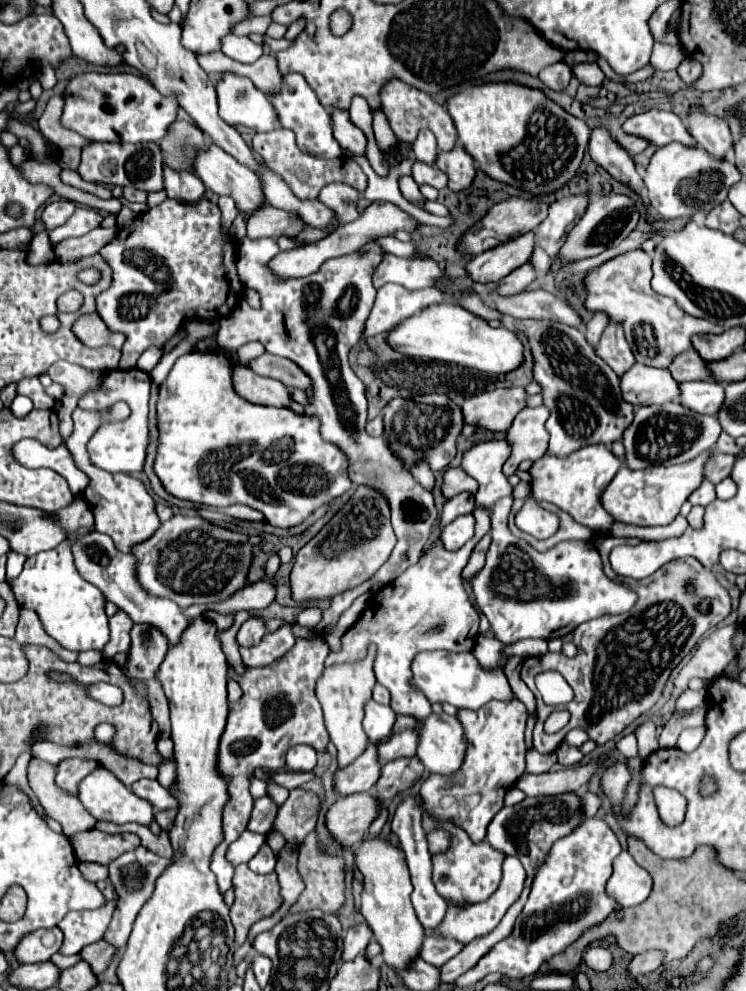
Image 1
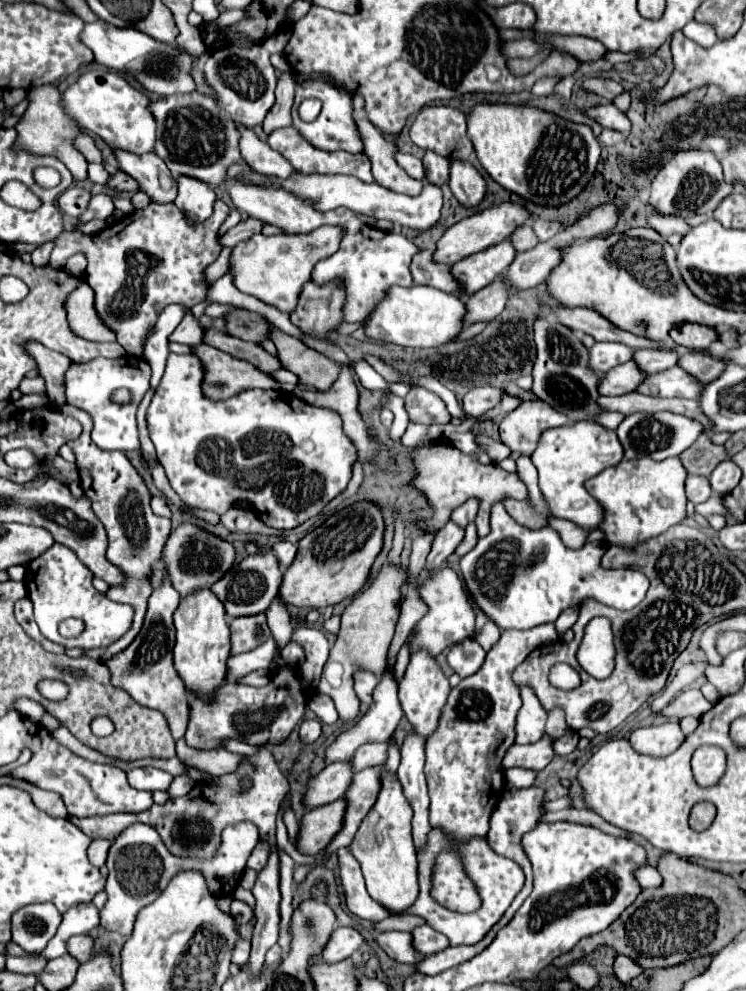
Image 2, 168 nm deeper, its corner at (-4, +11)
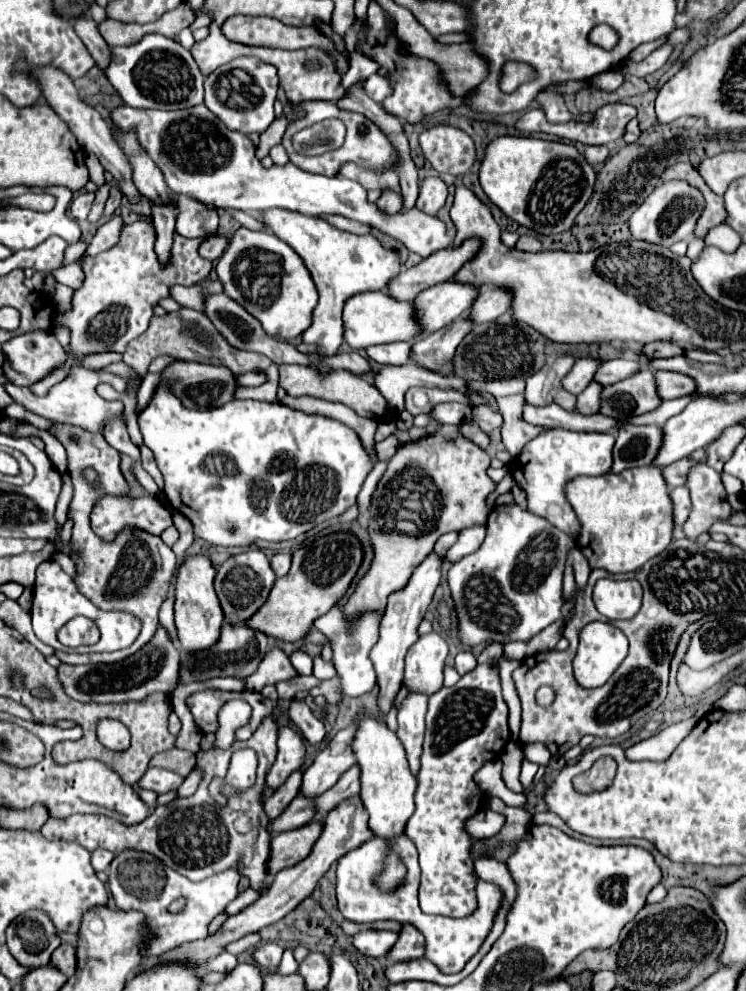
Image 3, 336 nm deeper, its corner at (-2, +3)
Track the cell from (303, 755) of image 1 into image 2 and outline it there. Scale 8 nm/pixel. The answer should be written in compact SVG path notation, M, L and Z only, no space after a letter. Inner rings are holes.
M304 720L300 724L300 740L302 744L314 744L320 736L320 730L322 730L322 724L318 720Z

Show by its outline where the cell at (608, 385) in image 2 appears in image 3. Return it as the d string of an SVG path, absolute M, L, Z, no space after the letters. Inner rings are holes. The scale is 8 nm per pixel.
M590 382L586 390L576 398L576 414L596 414L600 408L600 384Z

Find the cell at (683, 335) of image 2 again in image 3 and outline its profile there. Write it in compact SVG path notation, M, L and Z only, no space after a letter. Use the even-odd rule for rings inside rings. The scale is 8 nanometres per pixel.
M652 342L652 344L646 344L642 348L642 356L646 356L648 360L652 360L652 358L672 358L672 356L680 356L680 354L682 354L682 348L678 348L672 342Z

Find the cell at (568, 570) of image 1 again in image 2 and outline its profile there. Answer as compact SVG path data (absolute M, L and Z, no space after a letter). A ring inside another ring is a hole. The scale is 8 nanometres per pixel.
M498 500L492 506L492 518L490 518L490 534L486 538L480 538L474 550L470 550L460 560L460 570L464 576L464 582L474 596L476 604L498 624L498 628L518 628L528 630L540 624L554 622L564 610L580 606L584 600L596 600L600 604L612 606L616 610L630 610L636 604L640 604L648 590L648 578L640 570L624 568L624 570L606 570L602 568L600 560L604 556L606 544L586 542L580 550L570 550L564 546L560 534L554 528L542 528L542 530L528 530L514 522L514 518L506 512L504 500Z

